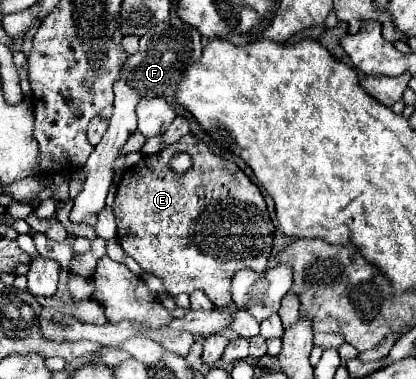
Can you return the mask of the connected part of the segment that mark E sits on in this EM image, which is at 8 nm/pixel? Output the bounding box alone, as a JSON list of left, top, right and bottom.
[114,135,274,307]

